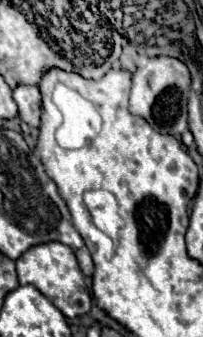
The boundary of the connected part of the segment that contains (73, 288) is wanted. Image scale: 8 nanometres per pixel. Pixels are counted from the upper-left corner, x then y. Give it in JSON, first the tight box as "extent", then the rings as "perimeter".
{"extent":[16,241,90,319],"perimeter":[[[50,241],[50,243],[42,243],[42,245],[34,245],[30,247],[18,261],[16,261],[16,273],[20,279],[20,285],[34,285],[38,287],[66,317],[74,319],[74,317],[82,317],[90,311],[90,293],[86,289],[84,283],[84,275],[78,267],[76,255],[74,251],[58,241]]]}

